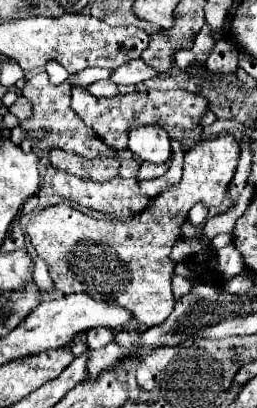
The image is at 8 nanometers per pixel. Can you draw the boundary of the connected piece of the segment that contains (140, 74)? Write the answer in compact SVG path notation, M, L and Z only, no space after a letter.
M131 60L131 62L115 68L109 76L109 82L117 84L117 86L119 84L141 84L153 76L155 76L155 70L149 68L147 64L143 64L143 60Z

